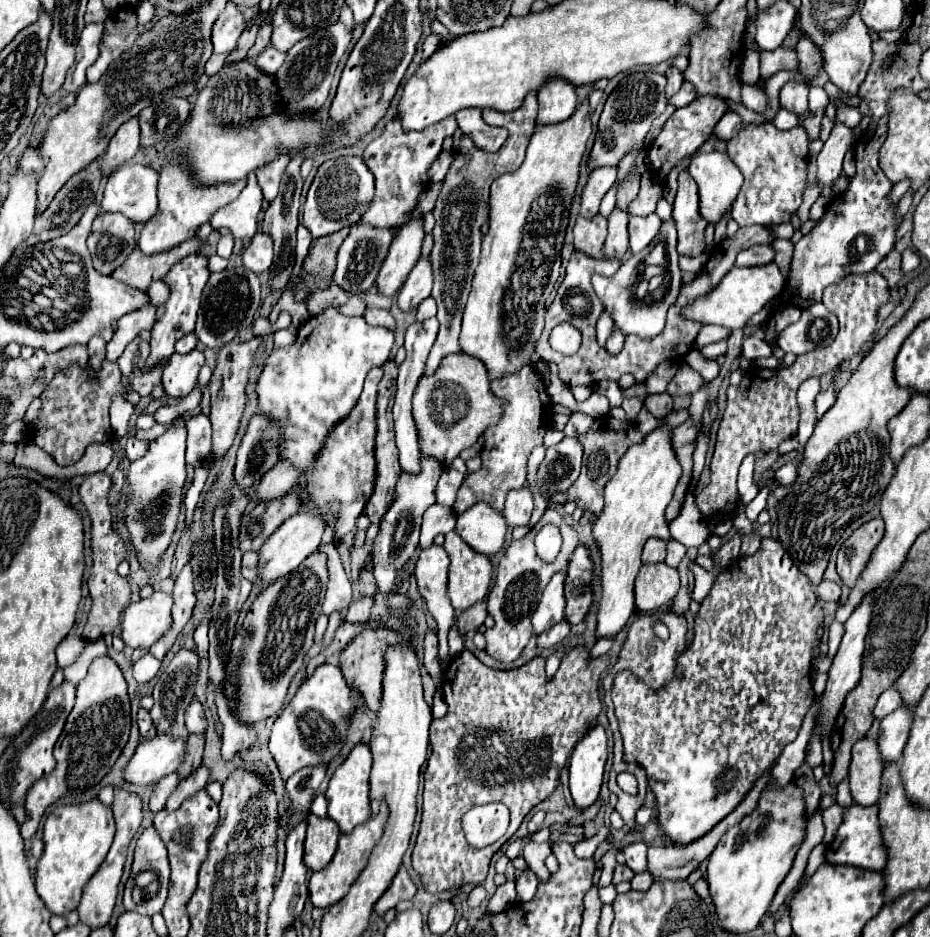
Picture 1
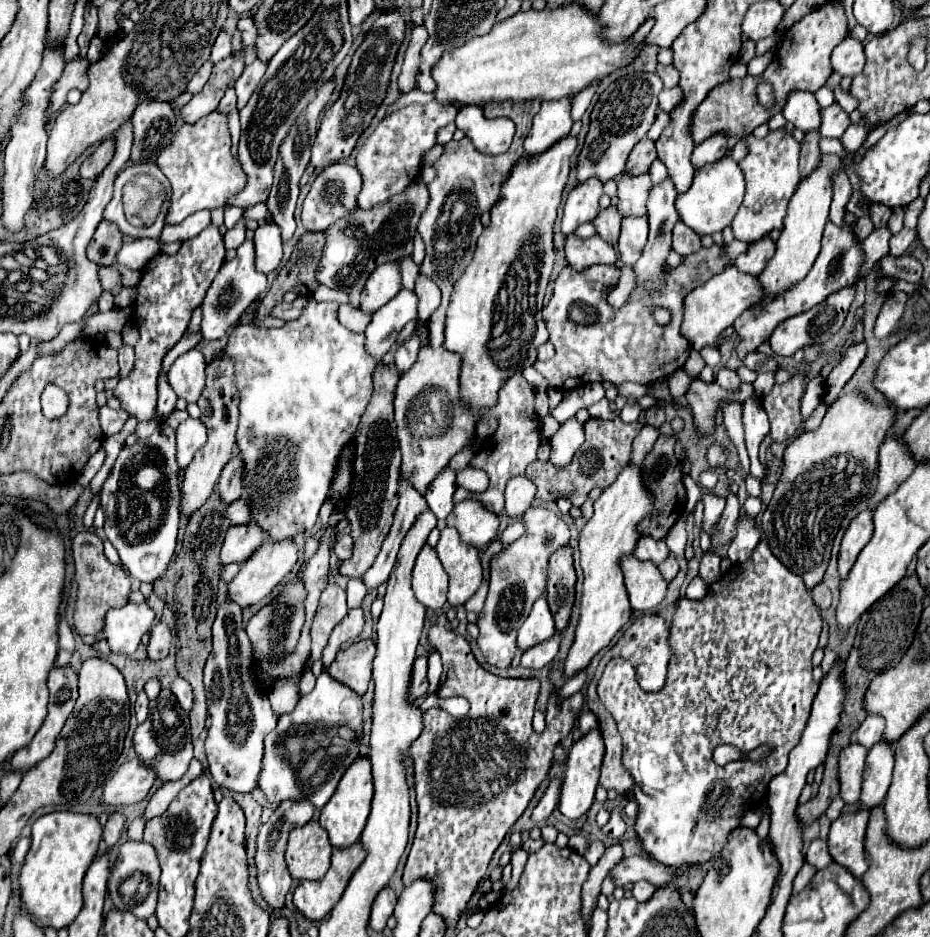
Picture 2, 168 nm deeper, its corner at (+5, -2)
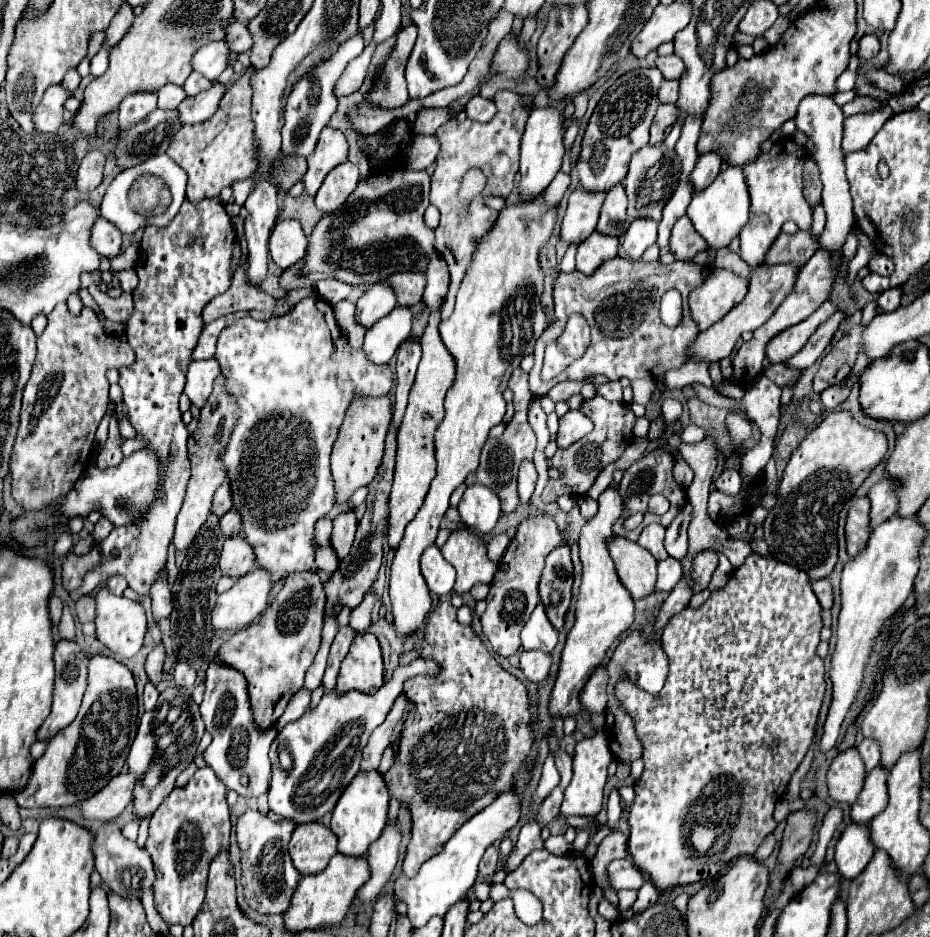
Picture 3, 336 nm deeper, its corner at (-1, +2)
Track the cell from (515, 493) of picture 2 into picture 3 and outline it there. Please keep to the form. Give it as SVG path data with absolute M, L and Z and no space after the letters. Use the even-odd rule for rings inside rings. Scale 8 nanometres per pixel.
M523 460L521 462L521 468L519 468L519 498L523 504L529 502L533 490L535 490L535 484L537 484L537 470L535 470L535 464L533 460Z

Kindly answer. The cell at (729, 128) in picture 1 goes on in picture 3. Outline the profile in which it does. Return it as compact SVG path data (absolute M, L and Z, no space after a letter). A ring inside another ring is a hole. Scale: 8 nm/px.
M707 152L703 156L699 156L695 170L689 174L689 182L693 184L693 192L697 190L705 190L719 174L721 168L721 156L715 152Z

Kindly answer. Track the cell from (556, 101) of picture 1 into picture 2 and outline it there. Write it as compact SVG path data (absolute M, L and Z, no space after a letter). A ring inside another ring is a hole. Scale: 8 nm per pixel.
M563 98L559 104L541 104L541 110L533 118L533 128L531 128L531 132L525 140L525 154L529 154L529 156L541 154L549 146L553 146L557 140L567 136L571 132L571 124L573 124L573 120L571 120L571 102L569 102L569 98Z

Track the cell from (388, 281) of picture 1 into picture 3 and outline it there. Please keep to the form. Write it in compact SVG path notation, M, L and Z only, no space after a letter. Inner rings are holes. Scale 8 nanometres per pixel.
M375 284L359 300L355 310L355 322L369 330L377 320L385 318L397 306L395 292L391 286Z

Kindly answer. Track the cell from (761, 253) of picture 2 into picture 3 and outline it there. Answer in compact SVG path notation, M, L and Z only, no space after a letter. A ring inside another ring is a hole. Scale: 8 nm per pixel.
M799 230L797 234L785 234L781 232L775 244L769 248L765 264L785 264L789 260L805 260L819 250L819 240L813 240L809 236L809 230Z

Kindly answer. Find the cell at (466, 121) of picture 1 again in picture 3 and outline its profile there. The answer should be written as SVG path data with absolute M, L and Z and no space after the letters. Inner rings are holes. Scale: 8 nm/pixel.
M473 96L473 98L469 100L465 112L467 112L467 116L469 116L471 120L489 122L489 120L495 116L497 108L495 108L493 100L487 100L487 98L483 98L483 96Z

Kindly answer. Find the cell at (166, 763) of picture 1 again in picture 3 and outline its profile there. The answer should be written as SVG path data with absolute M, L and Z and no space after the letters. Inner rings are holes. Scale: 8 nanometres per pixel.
M131 772L115 776L101 792L81 802L81 816L87 820L101 820L101 822L117 818L133 802L135 782L137 776L133 776Z

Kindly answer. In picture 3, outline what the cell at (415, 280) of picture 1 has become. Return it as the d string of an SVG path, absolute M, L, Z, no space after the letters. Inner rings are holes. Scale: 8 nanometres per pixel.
M397 306L389 316L379 320L367 334L363 352L373 364L387 364L397 352L399 344L409 338L411 332L411 312L409 308Z

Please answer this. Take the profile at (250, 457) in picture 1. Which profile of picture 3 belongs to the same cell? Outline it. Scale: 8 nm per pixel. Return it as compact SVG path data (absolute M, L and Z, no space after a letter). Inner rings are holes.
M223 482L221 488L217 488L215 496L213 496L213 504L211 504L211 512L217 516L223 516L225 512L229 512L233 506L231 502L231 490L229 490L229 482Z

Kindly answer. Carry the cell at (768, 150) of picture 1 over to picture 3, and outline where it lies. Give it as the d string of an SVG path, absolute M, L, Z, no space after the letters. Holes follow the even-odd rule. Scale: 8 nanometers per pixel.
M783 140L775 144L767 154L761 154L755 162L747 164L743 168L745 182L749 186L749 198L751 198L751 212L749 212L749 222L741 230L741 250L739 256L745 260L749 266L761 266L765 264L765 252L769 250L769 244L777 240L781 226L787 220L793 220L799 228L807 228L813 222L811 206L803 198L803 172L805 164L805 152L799 148L793 140Z

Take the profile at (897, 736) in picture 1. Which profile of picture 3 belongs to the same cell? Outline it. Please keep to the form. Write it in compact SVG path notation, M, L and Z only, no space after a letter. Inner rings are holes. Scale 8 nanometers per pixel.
M883 766L873 768L867 778L861 794L851 806L851 820L855 824L869 824L877 814L887 806L887 770Z

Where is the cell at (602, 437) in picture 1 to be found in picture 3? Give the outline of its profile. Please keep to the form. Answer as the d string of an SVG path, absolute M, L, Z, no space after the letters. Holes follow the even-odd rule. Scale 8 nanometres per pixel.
M595 396L593 400L583 400L581 408L583 414L587 414L591 418L591 422L595 424L593 432L587 434L585 438L577 440L575 444L571 444L569 448L559 448L557 454L553 456L551 464L557 470L563 470L565 474L561 478L549 480L541 498L543 502L557 502L557 498L561 494L573 494L573 496L583 496L591 484L595 482L597 474L611 462L615 462L625 448L631 444L633 440L633 422L635 422L635 414L631 412L631 408L625 402L609 402L603 396Z

